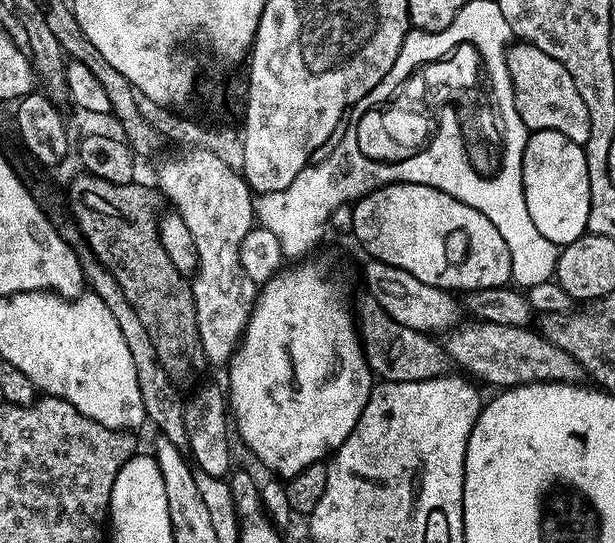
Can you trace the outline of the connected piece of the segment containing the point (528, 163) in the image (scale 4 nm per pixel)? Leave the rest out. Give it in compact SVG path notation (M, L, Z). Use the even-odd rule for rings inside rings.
M557 131L531 132L522 155L522 185L527 212L542 237L557 245L565 245L586 234L590 217L590 177L586 173L586 157L581 144Z

